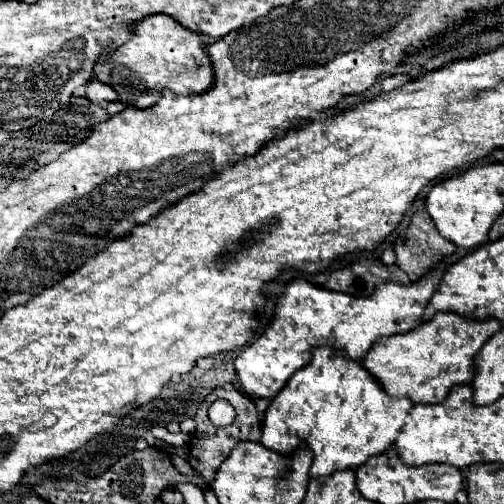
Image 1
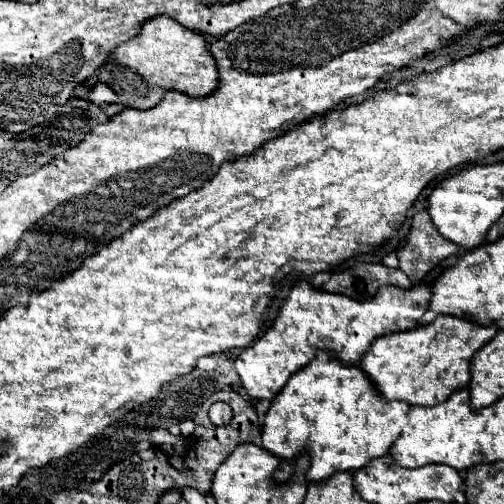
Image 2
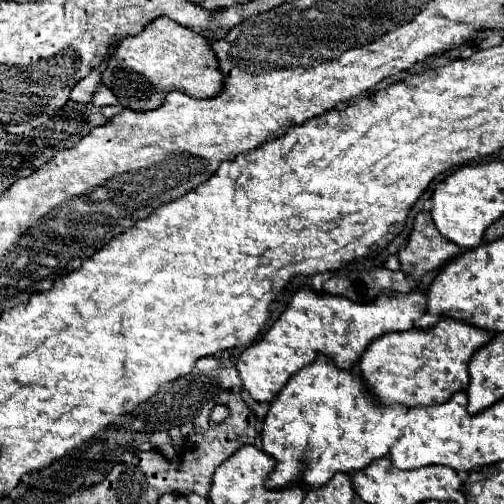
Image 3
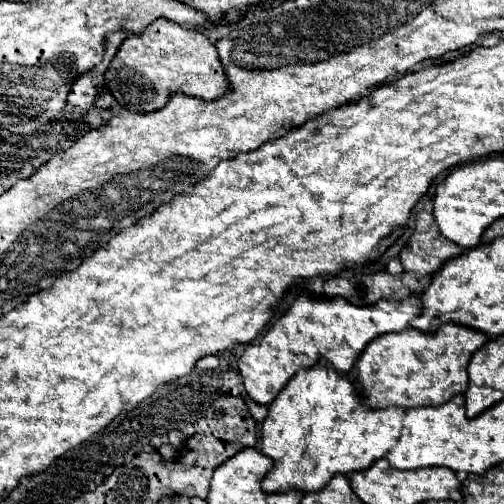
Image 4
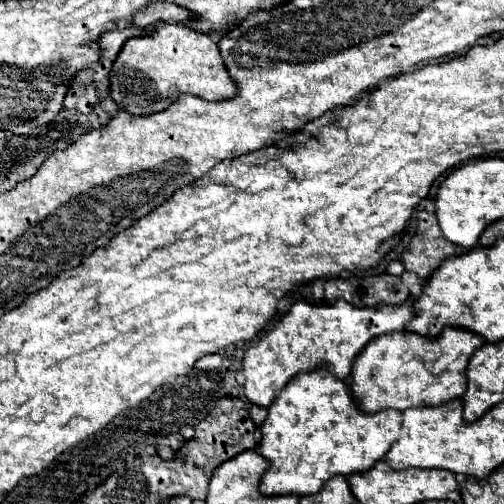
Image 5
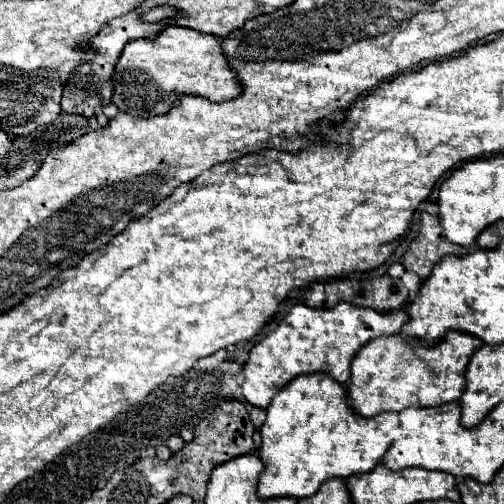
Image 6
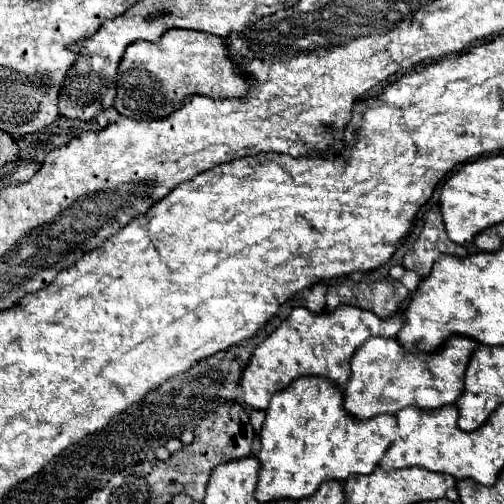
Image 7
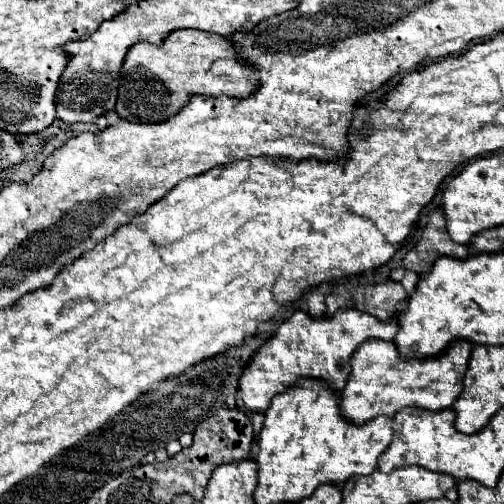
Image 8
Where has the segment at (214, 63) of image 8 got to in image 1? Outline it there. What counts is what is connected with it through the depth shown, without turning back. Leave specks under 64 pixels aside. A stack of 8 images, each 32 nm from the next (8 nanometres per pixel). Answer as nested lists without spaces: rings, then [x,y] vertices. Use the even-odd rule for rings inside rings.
[[[152,14],[134,24],[132,40],[128,44],[122,44],[96,62],[94,76],[112,86],[118,92],[118,100],[136,108],[148,108],[160,100],[164,90],[184,96],[208,90],[212,84],[212,66],[200,34],[188,32],[168,14]]]

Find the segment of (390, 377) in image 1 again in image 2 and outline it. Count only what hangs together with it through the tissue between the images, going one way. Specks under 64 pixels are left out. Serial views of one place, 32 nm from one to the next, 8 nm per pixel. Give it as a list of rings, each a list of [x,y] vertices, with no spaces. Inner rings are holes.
[[[440,314],[434,322],[426,326],[416,326],[408,332],[396,332],[392,336],[384,336],[380,340],[374,340],[372,348],[364,354],[360,368],[368,372],[376,388],[388,398],[388,400],[406,400],[408,404],[420,404],[420,406],[434,406],[444,402],[456,388],[464,388],[470,384],[470,362],[472,356],[498,332],[496,324],[480,326],[476,322],[456,318],[450,314]]]

